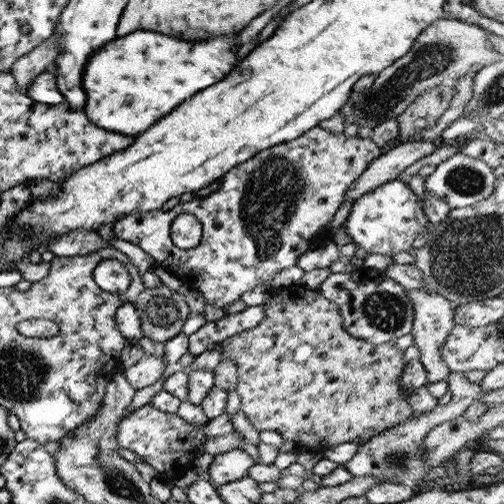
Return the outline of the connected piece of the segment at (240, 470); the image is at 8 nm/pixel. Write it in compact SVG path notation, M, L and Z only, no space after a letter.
M242 449L214 455L208 474L213 482L222 486L228 482L244 478L254 466L254 459Z

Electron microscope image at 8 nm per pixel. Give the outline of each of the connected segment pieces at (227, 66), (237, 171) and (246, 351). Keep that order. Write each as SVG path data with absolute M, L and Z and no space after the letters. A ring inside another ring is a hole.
M138 30L122 38L118 36L94 50L94 54L88 58L84 65L84 78L82 78L82 88L86 92L86 105L83 110L86 117L94 125L103 130L114 133L136 137L138 134L149 130L152 124L156 124L162 116L172 112L176 106L180 106L184 100L194 96L207 86L212 86L215 82L220 82L235 66L236 38L214 38L210 42L184 42L176 40L170 36L162 36L150 30Z
M316 126L315 128L308 130L306 134L302 134L300 138L296 138L290 142L284 142L278 146L270 146L270 148L262 150L262 152L254 156L254 158L242 162L239 166L234 166L234 169L230 170L228 174L224 174L224 178L219 180L220 188L209 196L196 198L190 202L180 202L168 210L162 210L160 208L150 212L134 213L118 217L117 221L113 224L115 238L130 242L141 250L144 250L144 252L146 252L156 264L161 265L169 271L175 272L178 276L186 276L191 281L192 285L197 288L198 292L204 296L205 300L210 304L214 304L214 306L223 309L225 306L228 307L230 302L240 300L242 292L256 288L258 285L262 285L263 282L270 280L276 272L282 269L289 269L296 266L296 262L298 262L298 258L300 258L302 254L306 254L306 252L310 252L310 250L315 250L321 244L326 243L328 241L328 231L326 231L327 228L325 228L326 224L329 224L332 218L334 218L336 210L338 210L340 204L344 202L344 198L348 190L354 186L354 182L364 174L364 170L366 170L366 168L368 168L378 156L381 156L382 152L383 150L374 144L371 139L362 139L356 135L352 136L352 138L346 138L344 132L338 135L331 134L329 131ZM180 213L192 214L192 216L195 216L200 221L202 238L200 244L195 248L181 250L172 243L169 233L170 223L174 220L174 217L178 216Z
M292 285L291 287L282 287L273 289L269 292L268 299L263 302L265 306L264 320L258 323L254 328L235 334L230 338L224 339L221 342L223 346L223 352L221 354L222 360L229 358L235 362L238 367L237 373L237 385L236 392L239 395L242 406L240 410L245 412L246 418L250 421L250 424L259 430L275 430L280 434L283 440L293 440L298 446L311 446L314 451L321 454L321 452L331 446L337 445L343 442L353 442L362 444L367 441L371 436L374 436L378 432L382 432L385 429L394 427L398 423L406 420L410 415L414 415L415 412L408 403L408 397L406 392L401 388L401 376L403 370L408 364L404 364L402 361L402 355L404 350L395 347L395 342L386 342L384 344L372 344L361 338L354 338L351 334L348 334L343 327L343 318L339 307L337 307L331 300L324 298L318 290L307 289L304 285Z

